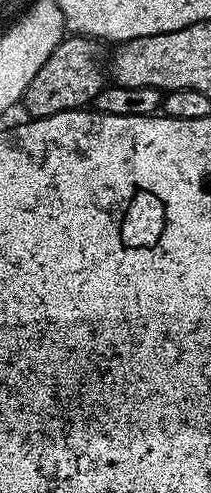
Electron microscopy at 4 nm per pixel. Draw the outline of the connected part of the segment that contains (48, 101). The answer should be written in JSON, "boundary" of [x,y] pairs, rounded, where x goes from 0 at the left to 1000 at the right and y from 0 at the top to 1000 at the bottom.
{"boundary":[[[318,71],[294,85],[227,112],[227,128],[171,144],[171,160],[133,168],[123,191],[104,195],[100,211],[147,239],[242,237],[270,229],[318,229],[346,221],[384,221],[460,207],[464,191],[493,178],[483,166],[483,132],[464,126],[460,81],[384,71]]]}

